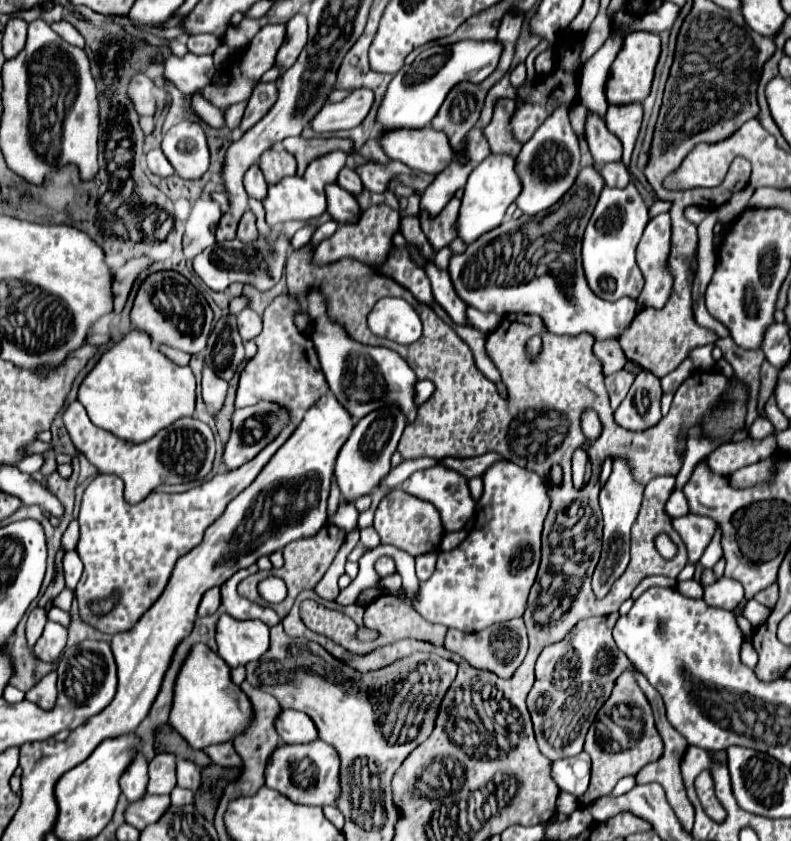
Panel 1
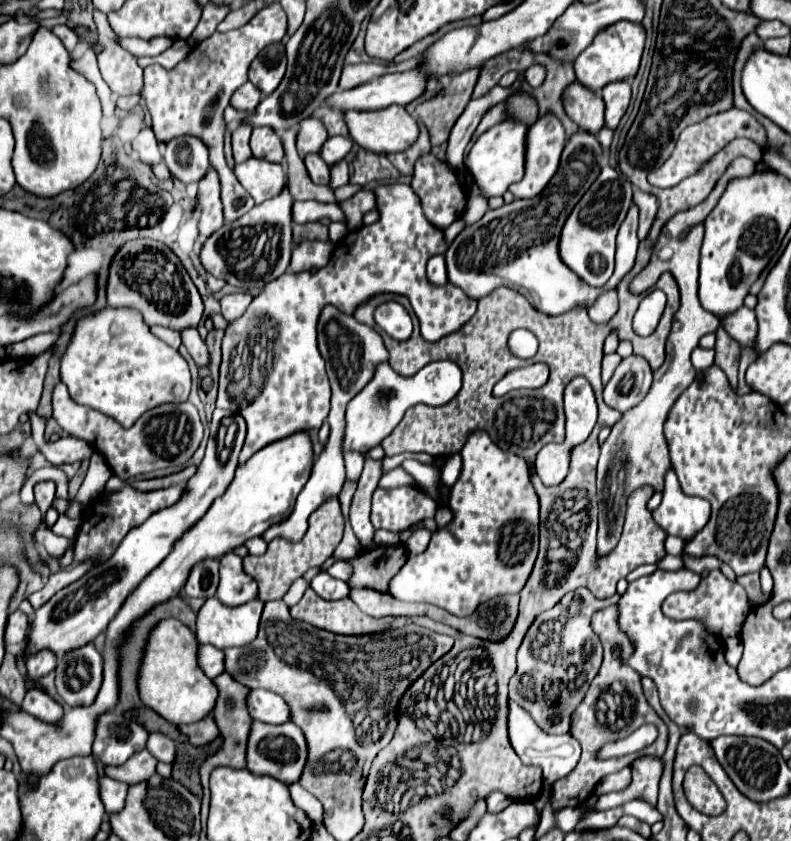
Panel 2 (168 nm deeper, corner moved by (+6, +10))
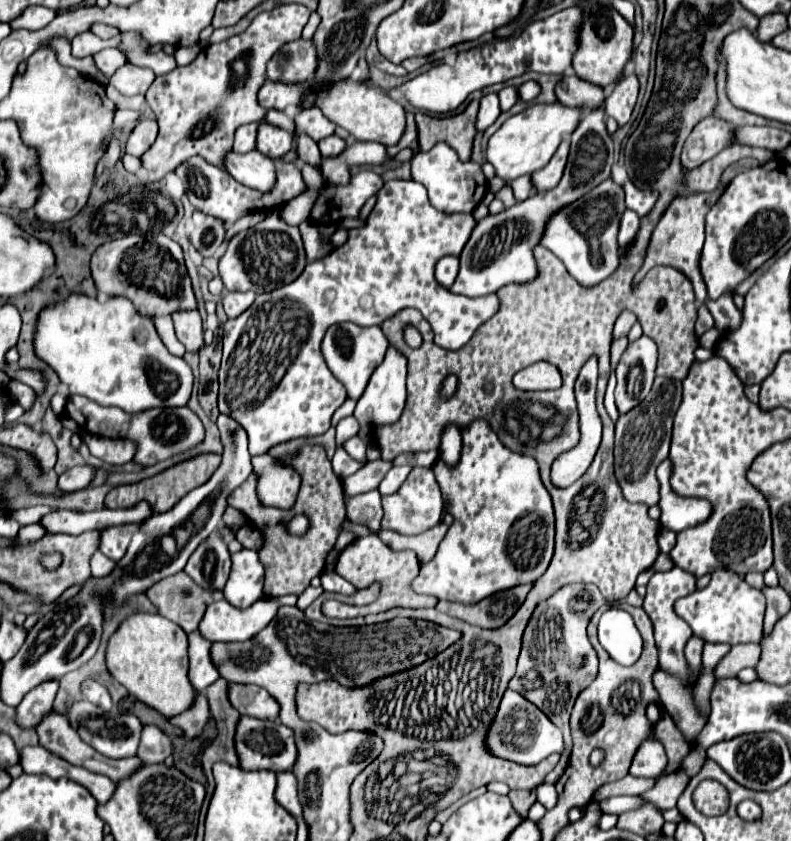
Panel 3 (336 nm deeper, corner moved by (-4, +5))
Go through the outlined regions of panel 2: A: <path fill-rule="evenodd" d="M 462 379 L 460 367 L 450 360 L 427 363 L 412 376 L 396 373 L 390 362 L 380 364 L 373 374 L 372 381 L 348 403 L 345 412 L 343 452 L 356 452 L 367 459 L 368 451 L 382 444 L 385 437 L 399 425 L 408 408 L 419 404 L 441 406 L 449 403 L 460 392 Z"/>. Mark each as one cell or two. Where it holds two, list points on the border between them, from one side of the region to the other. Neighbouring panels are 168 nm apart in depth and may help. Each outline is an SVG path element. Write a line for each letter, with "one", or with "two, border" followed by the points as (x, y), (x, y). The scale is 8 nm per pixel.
A: one

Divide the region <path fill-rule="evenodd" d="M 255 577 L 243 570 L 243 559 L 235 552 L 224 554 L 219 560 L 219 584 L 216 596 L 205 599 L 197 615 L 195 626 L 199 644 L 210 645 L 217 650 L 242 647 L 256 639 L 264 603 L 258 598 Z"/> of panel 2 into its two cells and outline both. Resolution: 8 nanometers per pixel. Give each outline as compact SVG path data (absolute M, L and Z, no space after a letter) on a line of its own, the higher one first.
M235 552L224 554L219 560L219 584L216 598L227 607L239 607L258 598L255 577L243 570L243 559Z
M216 596L205 599L204 604L198 611L195 626L196 638L199 644L210 645L217 650L252 644L258 634L264 605L260 599L254 599L239 607L227 607Z

